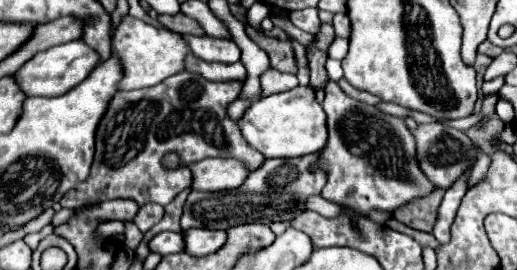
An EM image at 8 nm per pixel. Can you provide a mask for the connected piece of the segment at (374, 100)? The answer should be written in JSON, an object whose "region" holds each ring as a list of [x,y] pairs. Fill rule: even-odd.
{"region":[[[342,78],[338,84],[340,84],[340,86],[344,88],[344,92],[348,92],[348,96],[352,96],[354,100],[360,100],[360,102],[366,102],[366,104],[380,104],[380,102],[382,102],[382,100],[380,100],[378,96],[374,96],[374,94],[368,94],[368,92],[356,90],[346,78]]]}

